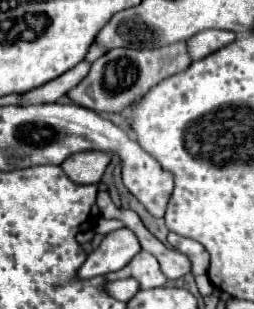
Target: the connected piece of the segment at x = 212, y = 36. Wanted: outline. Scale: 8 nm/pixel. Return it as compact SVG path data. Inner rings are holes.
M203 30L201 34L195 34L193 38L187 40L189 46L189 56L193 62L217 52L219 48L231 44L237 36L229 30Z

